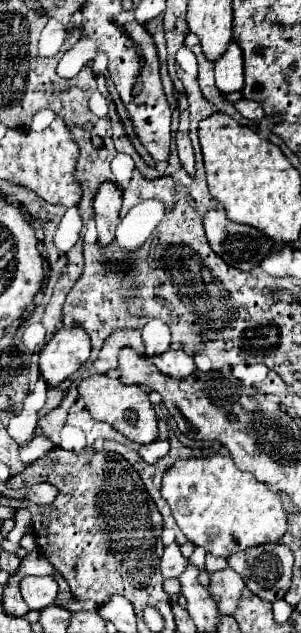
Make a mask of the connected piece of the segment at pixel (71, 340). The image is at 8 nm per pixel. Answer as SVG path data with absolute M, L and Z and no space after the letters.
M81 327L59 329L39 353L39 371L49 387L61 385L87 359L91 341Z

